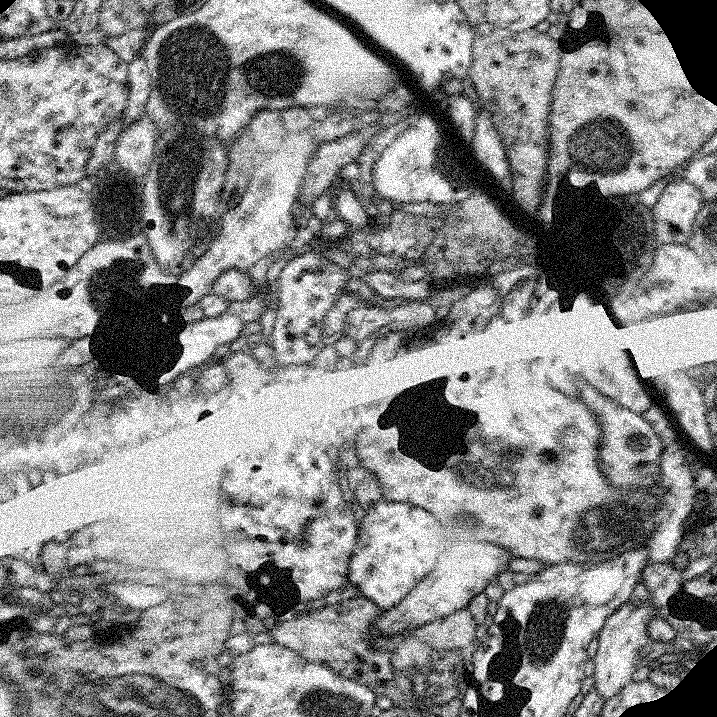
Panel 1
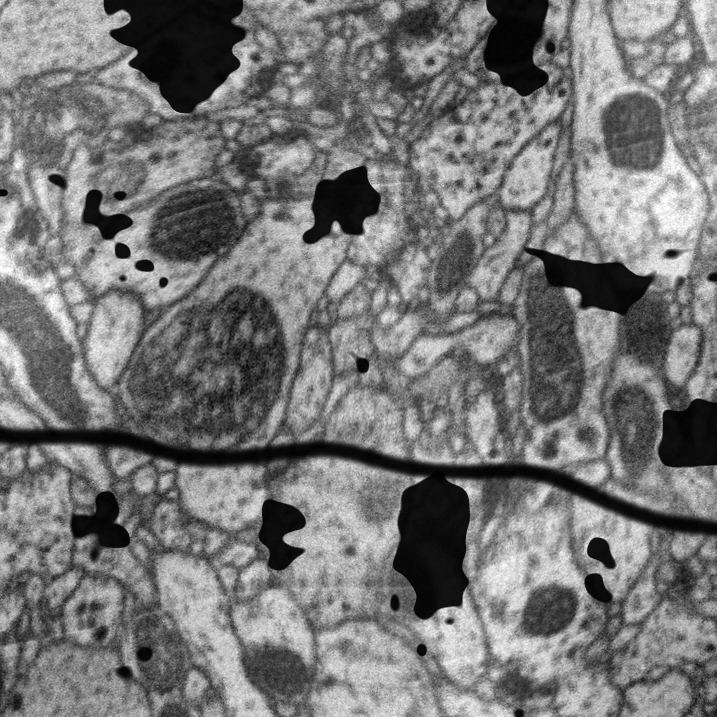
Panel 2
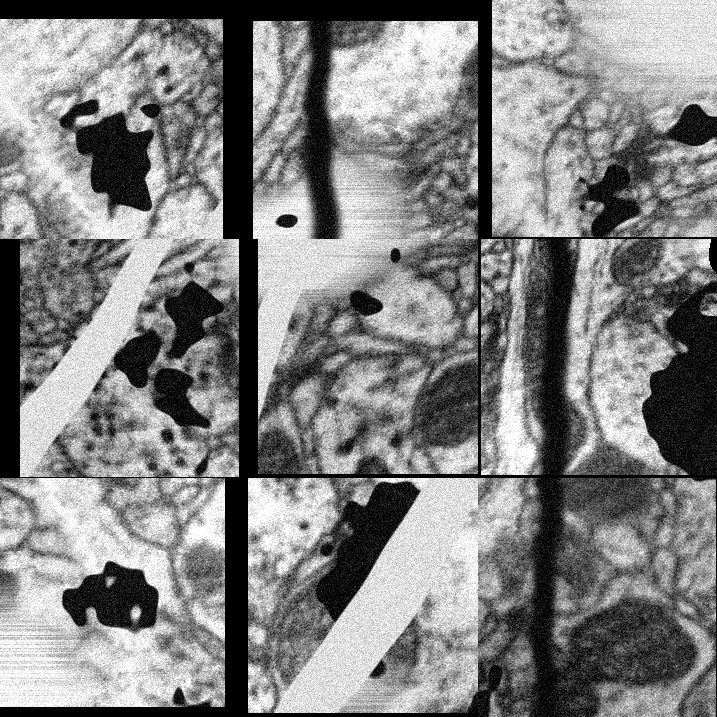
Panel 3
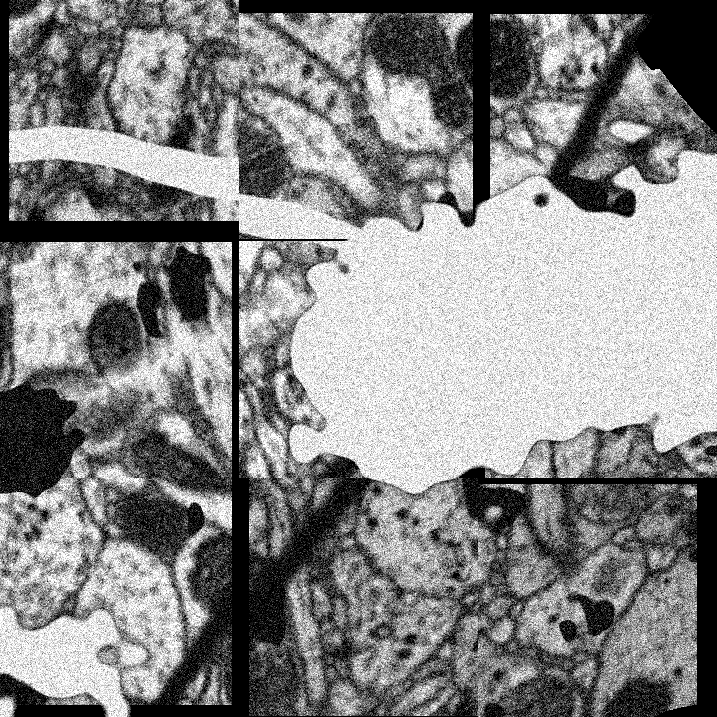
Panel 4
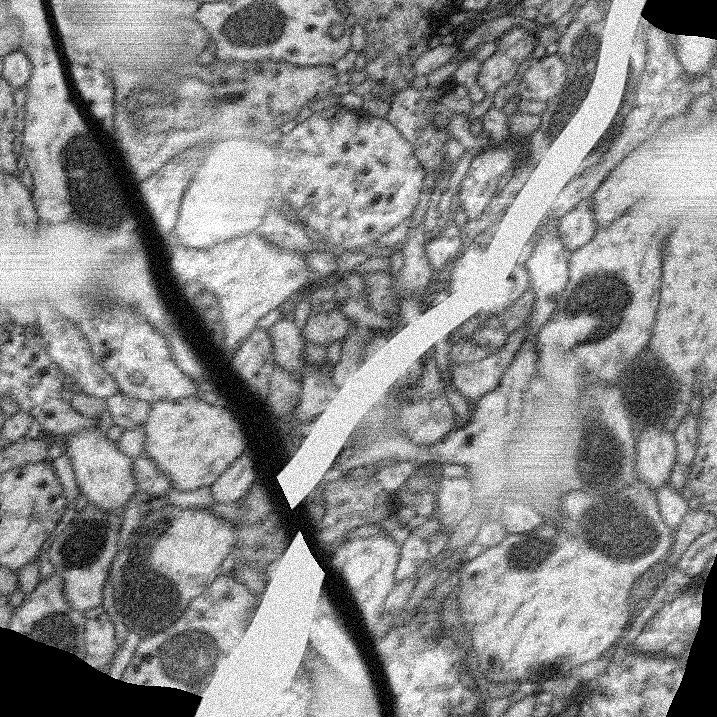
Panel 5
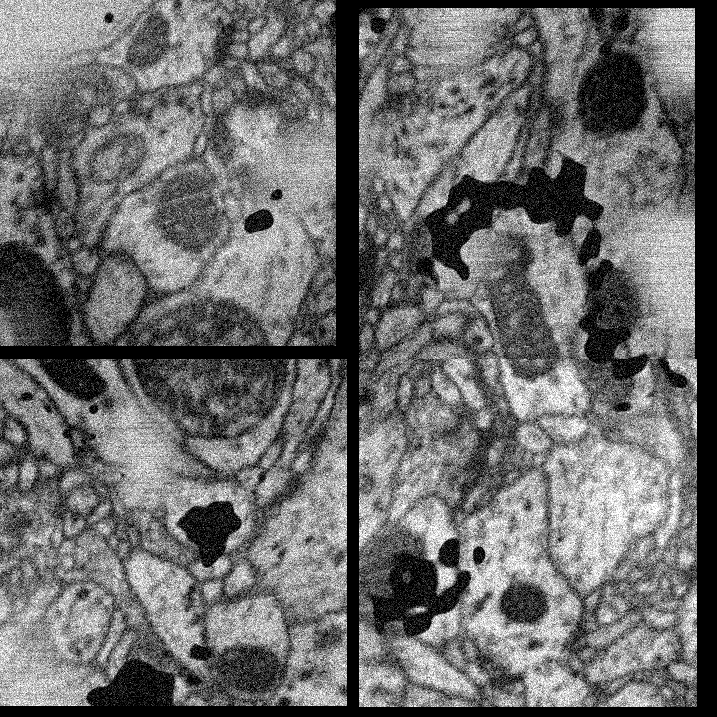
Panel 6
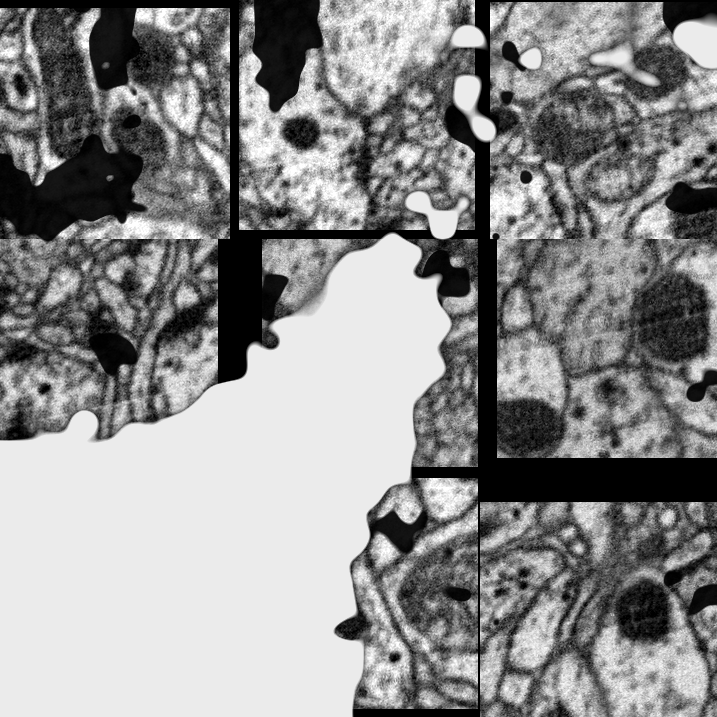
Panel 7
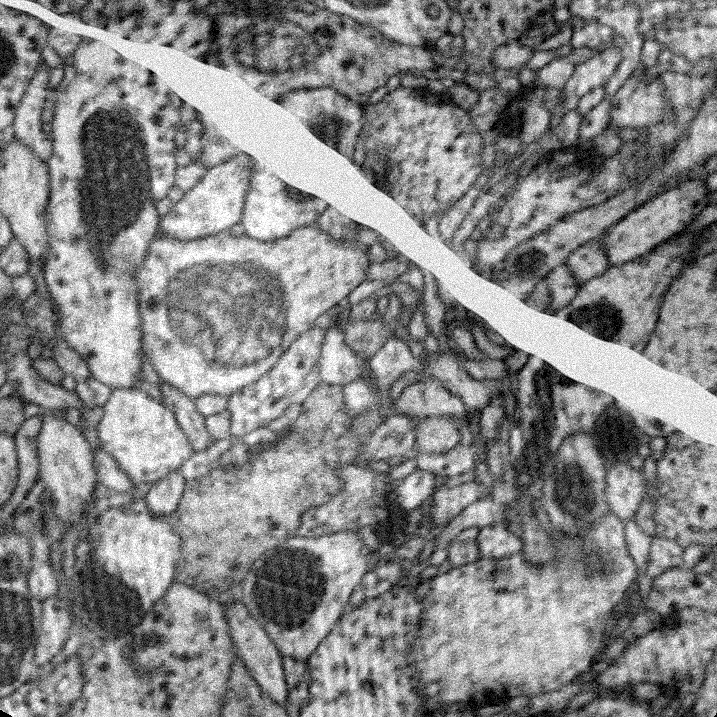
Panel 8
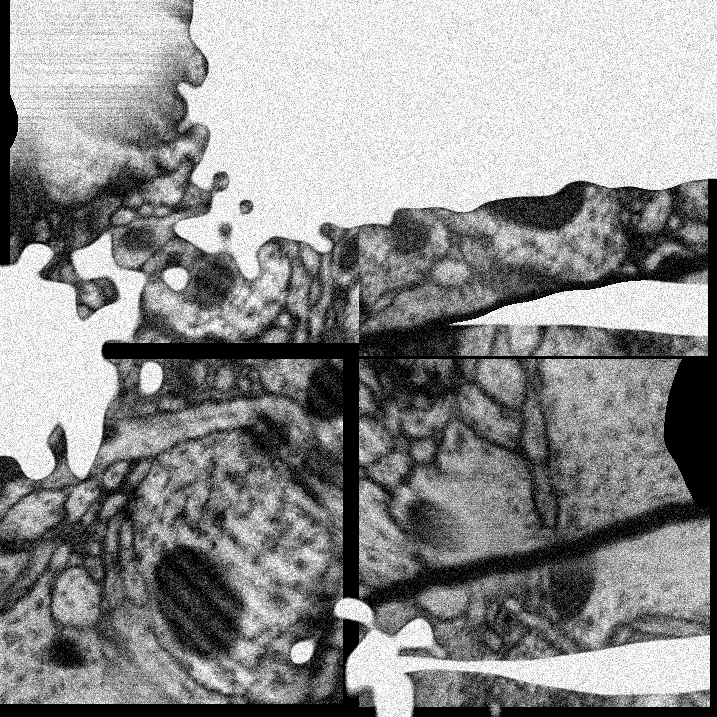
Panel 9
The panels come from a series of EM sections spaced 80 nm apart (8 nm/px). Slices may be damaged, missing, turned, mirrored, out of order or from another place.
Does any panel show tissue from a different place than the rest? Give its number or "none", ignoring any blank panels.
9

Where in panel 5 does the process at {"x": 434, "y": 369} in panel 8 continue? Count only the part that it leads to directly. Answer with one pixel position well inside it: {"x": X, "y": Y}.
{"x": 474, "y": 380}

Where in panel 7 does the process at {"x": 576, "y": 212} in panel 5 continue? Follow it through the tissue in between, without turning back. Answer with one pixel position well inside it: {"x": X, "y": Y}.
{"x": 515, "y": 690}

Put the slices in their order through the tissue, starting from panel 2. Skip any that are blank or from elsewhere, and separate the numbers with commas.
2, 6, 7, 8, 5, 1, 4, 3

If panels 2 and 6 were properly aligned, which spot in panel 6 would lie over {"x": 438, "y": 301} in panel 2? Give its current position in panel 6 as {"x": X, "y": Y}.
{"x": 407, "y": 300}

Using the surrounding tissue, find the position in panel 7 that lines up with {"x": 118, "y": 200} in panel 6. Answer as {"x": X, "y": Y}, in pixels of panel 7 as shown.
{"x": 628, "y": 215}

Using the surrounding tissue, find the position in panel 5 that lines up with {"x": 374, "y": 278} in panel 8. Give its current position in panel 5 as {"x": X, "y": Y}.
{"x": 331, "y": 270}

